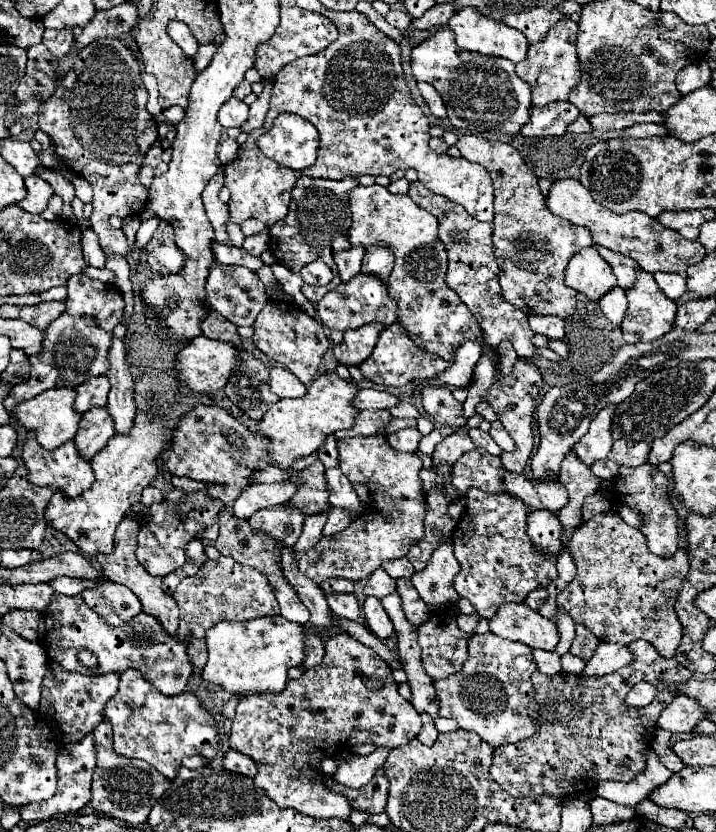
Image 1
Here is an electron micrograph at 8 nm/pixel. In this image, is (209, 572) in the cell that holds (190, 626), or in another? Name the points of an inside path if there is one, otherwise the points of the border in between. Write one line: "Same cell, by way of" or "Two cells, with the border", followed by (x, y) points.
Same cell, by way of (196, 607)

